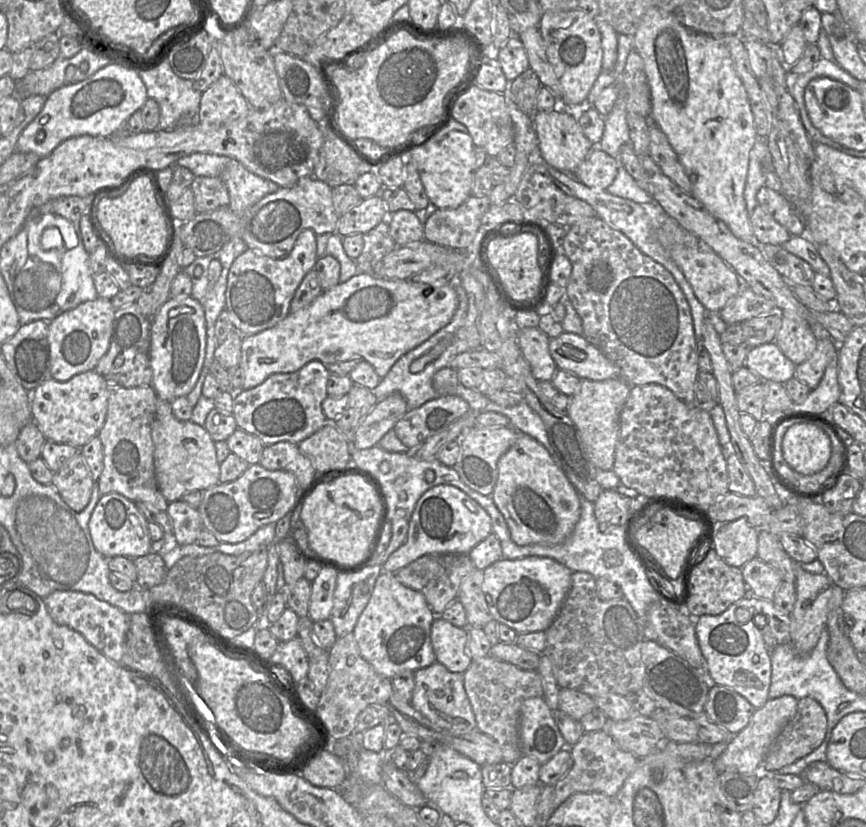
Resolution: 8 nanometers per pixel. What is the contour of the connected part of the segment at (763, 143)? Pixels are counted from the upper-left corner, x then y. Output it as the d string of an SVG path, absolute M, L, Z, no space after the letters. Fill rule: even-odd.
M758 139L750 153L748 181L744 192L749 211L758 206L757 193L762 187L767 186L767 175L772 170L772 155L767 140Z

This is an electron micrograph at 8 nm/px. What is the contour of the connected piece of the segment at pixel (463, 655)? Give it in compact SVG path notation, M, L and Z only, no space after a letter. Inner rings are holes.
M436 618L431 627L431 642L436 663L450 672L464 673L473 663L466 649L469 629Z

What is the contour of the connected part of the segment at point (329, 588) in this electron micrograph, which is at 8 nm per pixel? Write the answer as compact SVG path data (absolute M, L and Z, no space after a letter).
M336 568L325 569L312 581L308 618L314 622L330 619L334 608L334 592L337 576L342 573Z

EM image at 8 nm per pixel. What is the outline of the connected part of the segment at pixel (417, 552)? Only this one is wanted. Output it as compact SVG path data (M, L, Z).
M438 485L427 490L418 500L405 542L387 558L382 567L385 572L395 573L425 555L468 554L491 534L491 517L477 501L455 486Z

